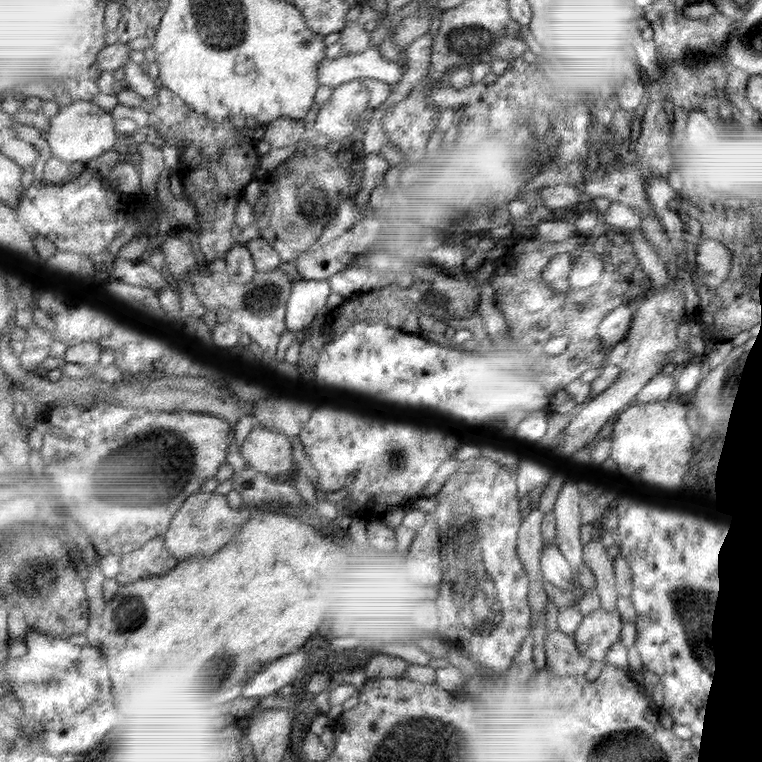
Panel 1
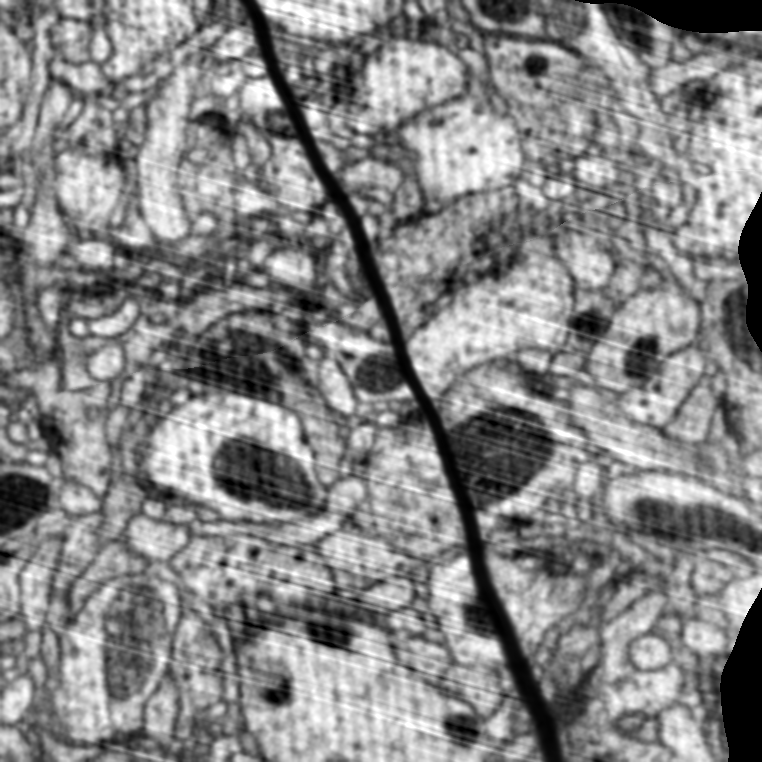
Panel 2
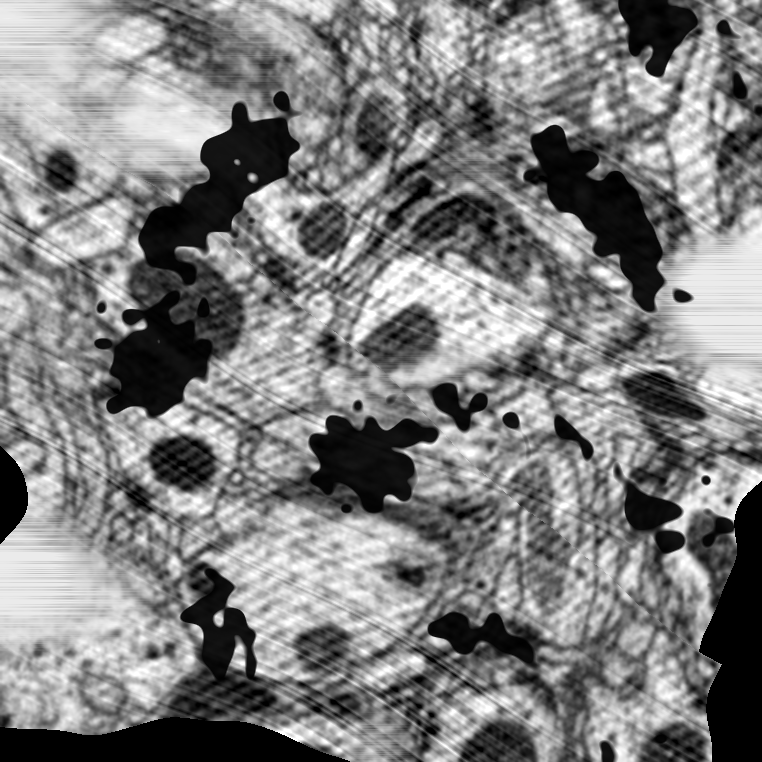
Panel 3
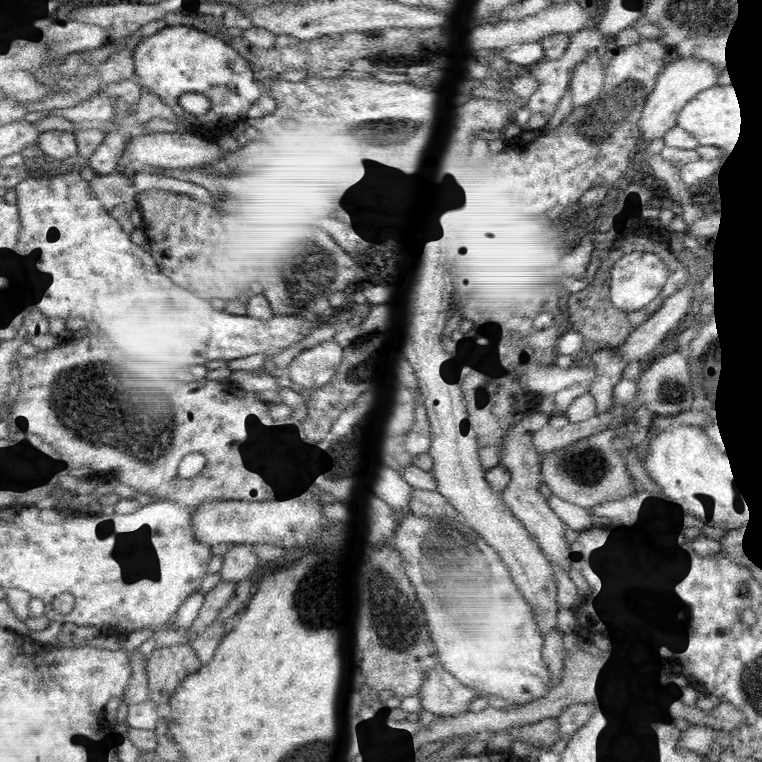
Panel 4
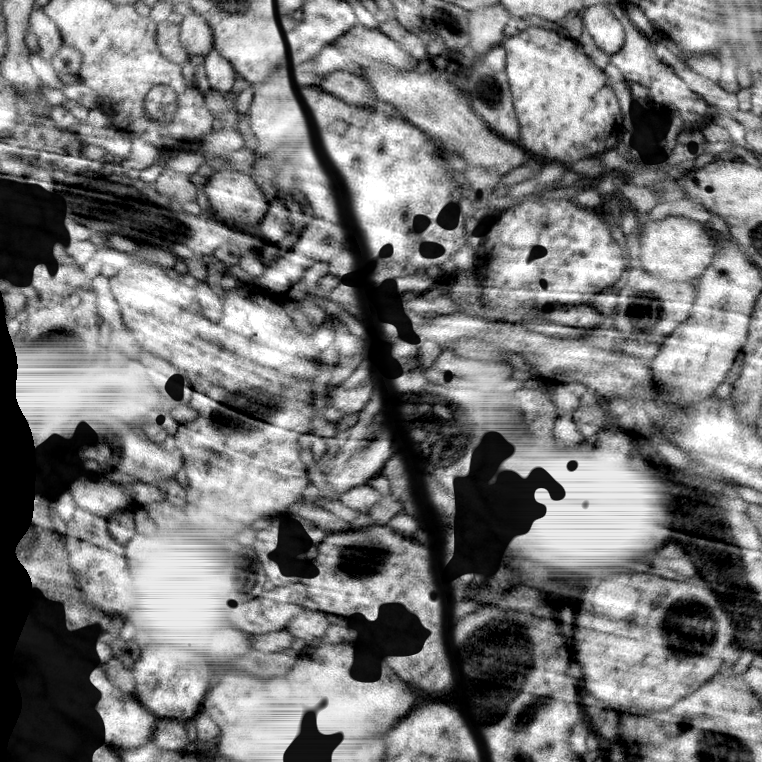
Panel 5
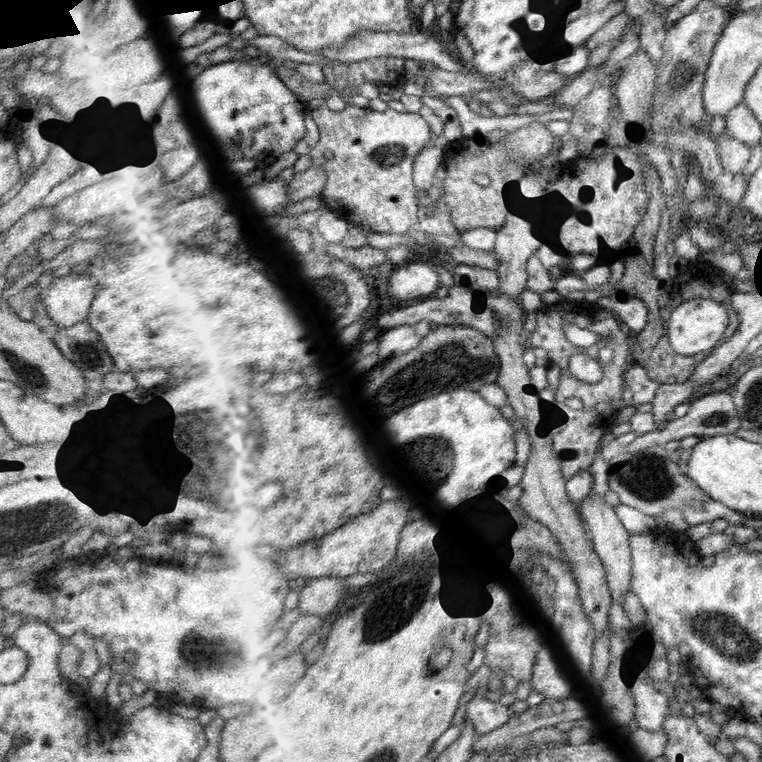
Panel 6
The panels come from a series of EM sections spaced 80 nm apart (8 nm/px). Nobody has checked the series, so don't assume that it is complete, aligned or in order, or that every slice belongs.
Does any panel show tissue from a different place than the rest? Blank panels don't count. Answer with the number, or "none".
5

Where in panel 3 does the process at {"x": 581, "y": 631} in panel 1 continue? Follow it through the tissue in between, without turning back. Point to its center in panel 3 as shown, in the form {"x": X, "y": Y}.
{"x": 634, "y": 641}

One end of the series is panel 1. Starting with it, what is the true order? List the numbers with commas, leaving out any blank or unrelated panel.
1, 3, 2, 6, 4

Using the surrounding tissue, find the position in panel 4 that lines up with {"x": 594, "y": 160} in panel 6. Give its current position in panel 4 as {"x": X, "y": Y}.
{"x": 546, "y": 143}

